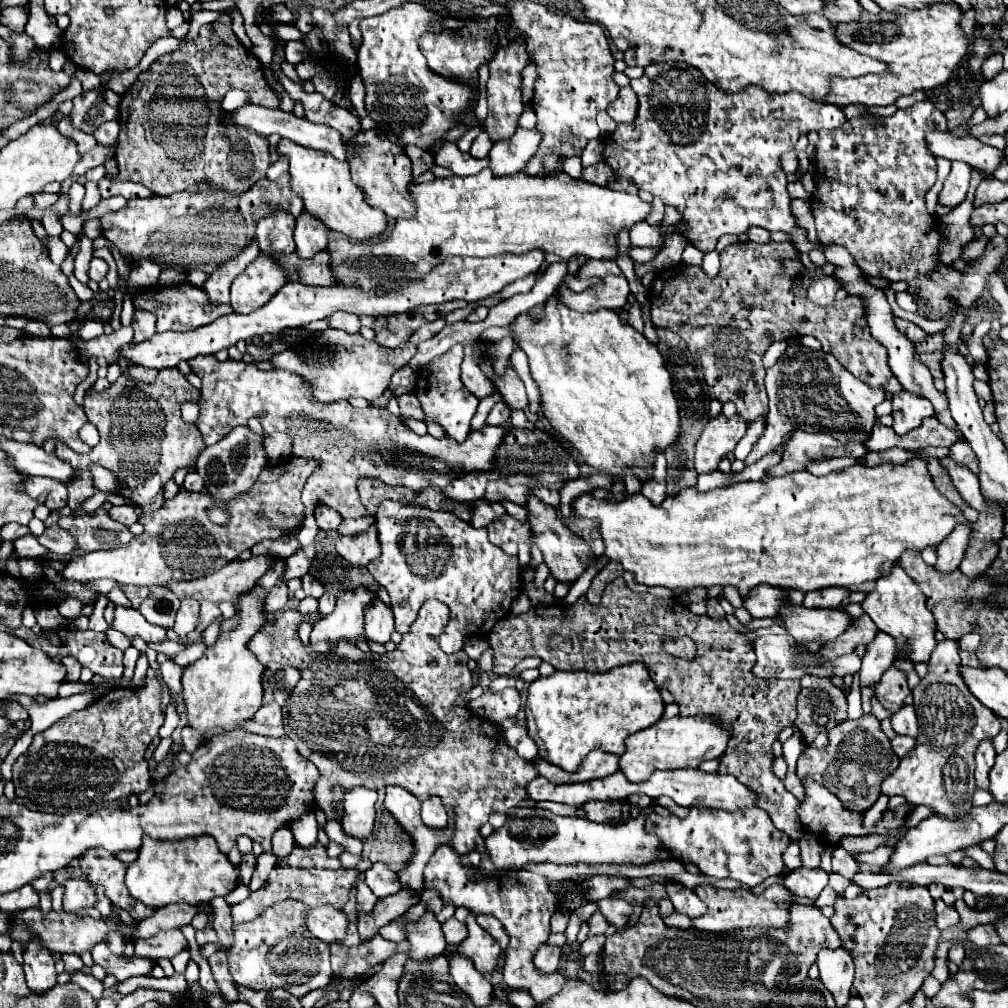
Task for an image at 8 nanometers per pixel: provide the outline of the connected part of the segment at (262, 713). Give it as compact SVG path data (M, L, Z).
M265 703L253 717L257 723L263 725L283 725L283 717L281 717L281 707L277 703Z

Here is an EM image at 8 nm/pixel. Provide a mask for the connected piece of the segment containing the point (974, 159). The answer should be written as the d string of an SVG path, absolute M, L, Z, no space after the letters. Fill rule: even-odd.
M949 131L927 133L927 147L935 157L945 157L949 161L965 161L971 167L981 167L985 171L995 171L1003 151L979 143L975 137L957 137Z

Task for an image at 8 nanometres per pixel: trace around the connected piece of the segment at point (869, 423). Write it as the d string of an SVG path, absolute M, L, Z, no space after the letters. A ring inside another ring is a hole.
M797 343L789 345L785 355L771 369L767 369L765 387L769 395L767 425L745 459L745 465L751 465L771 453L777 445L781 445L783 435L793 431L793 427L807 433L847 433L853 441L865 443L877 423L875 407L885 399L883 389L875 389L865 381L859 381L829 353L811 351Z

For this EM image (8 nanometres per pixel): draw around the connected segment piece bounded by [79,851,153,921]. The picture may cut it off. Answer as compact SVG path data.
M87 851L79 857L79 867L89 881L97 881L105 887L105 895L111 899L113 905L129 911L133 919L141 921L153 915L153 911L147 909L147 905L137 903L129 895L125 887L127 865L121 863L115 855L109 855L105 851Z

